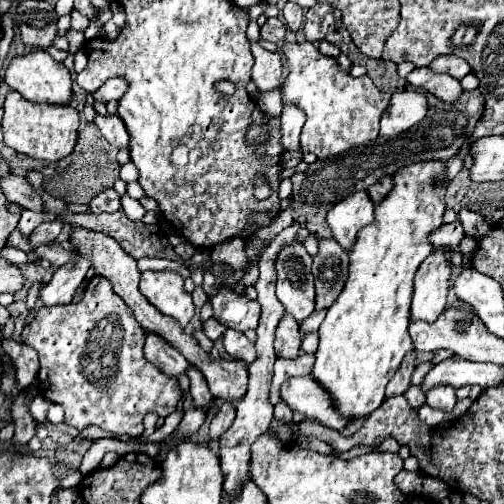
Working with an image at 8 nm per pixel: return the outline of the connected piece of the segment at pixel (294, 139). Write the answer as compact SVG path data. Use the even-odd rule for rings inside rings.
M283 105L281 113L281 143L287 151L301 151L299 135L305 119L295 105Z

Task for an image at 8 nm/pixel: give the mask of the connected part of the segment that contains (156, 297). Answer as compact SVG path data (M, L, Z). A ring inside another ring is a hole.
M143 271L139 291L157 311L175 317L181 327L189 325L195 313L195 305L191 301L191 295L183 289L181 275L173 271Z

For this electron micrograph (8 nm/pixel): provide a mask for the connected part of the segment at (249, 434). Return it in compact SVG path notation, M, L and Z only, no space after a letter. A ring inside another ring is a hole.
M295 221L293 225L289 225L287 229L283 229L281 233L277 233L271 241L271 245L263 251L261 255L261 261L259 261L259 269L261 269L261 275L259 275L259 281L255 283L255 289L257 289L257 301L261 305L261 319L259 319L259 327L257 327L257 359L253 363L249 363L247 367L248 371L248 390L246 395L242 398L236 406L236 418L231 427L223 434L221 441L219 441L219 447L221 447L221 469L223 469L223 475L225 475L225 481L223 481L223 489L229 493L229 499L233 499L243 481L249 477L247 469L249 469L249 457L251 457L251 445L257 441L259 435L263 435L271 421L273 421L273 405L267 403L267 397L269 397L269 383L265 381L271 381L273 377L273 363L275 363L275 351L273 351L273 341L275 341L275 329L283 317L283 305L277 301L275 297L275 255L281 251L281 247L293 243L295 239L295 233L299 229L299 223Z

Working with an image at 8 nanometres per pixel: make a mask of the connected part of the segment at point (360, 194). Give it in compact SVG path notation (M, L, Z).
M357 191L339 201L329 213L327 223L333 229L333 238L343 249L351 251L359 229L375 221L375 203L367 191Z

